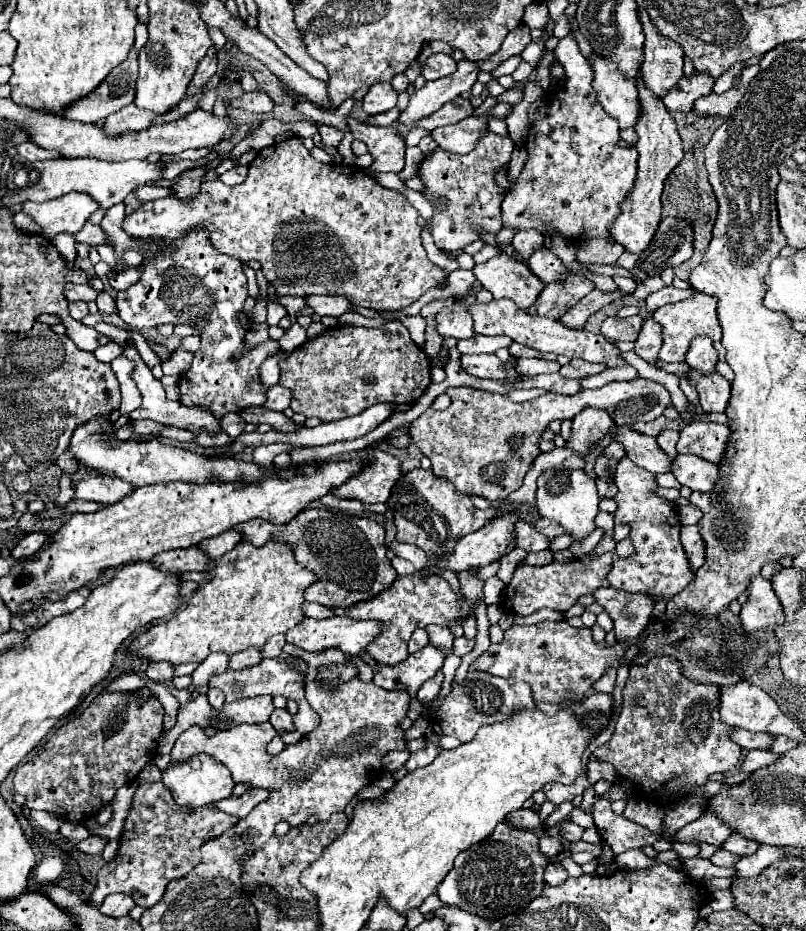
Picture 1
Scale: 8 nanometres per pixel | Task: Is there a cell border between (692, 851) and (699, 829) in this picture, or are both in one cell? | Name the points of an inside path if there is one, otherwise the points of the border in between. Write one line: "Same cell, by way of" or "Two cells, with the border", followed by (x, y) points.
Two cells, with the border (672, 841), (698, 845)

